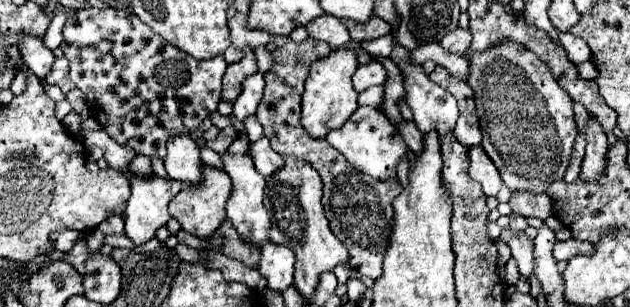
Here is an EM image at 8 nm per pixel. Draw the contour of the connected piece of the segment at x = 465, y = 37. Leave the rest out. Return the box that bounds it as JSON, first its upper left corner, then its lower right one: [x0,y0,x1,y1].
[440,27,471,55]

